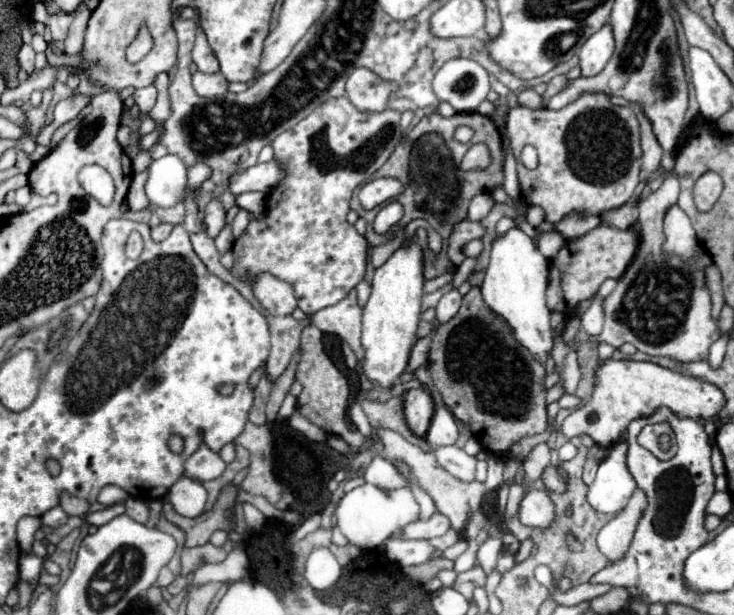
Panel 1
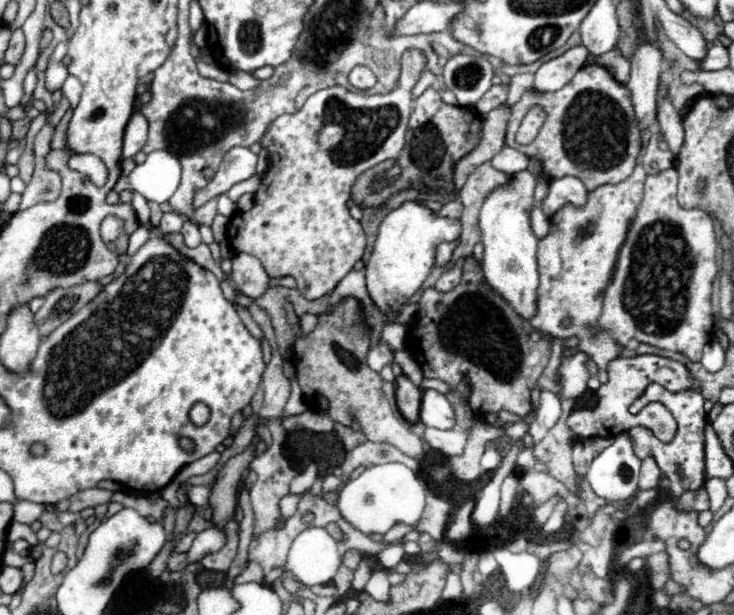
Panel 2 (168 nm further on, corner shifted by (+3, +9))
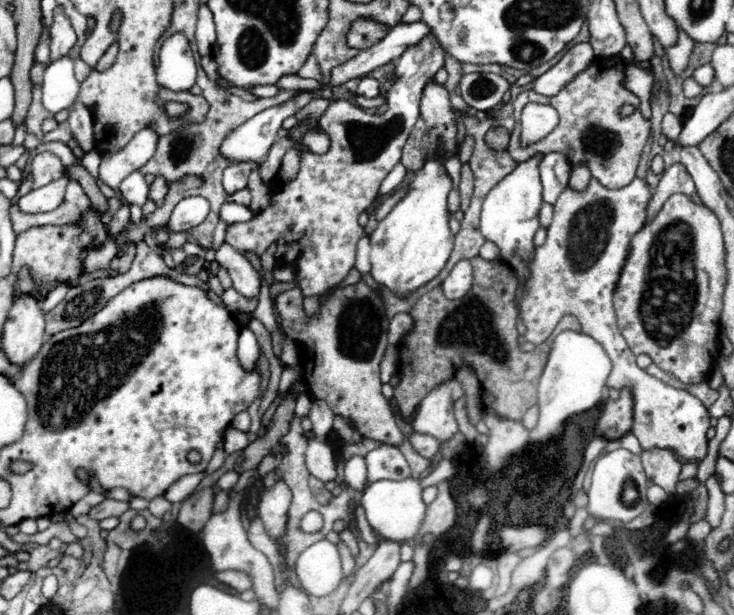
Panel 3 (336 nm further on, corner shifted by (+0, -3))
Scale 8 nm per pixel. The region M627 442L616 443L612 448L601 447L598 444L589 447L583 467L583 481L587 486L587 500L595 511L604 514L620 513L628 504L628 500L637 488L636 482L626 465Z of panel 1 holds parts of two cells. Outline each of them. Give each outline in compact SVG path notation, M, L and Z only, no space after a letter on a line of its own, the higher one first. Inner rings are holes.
M627 442L616 443L600 463L594 482L587 486L588 503L599 513L613 516L620 513L637 488L626 465L627 450Z
M598 444L589 447L587 458L583 467L583 481L586 486L590 486L594 482L597 469L600 463L608 457L611 448L601 447Z

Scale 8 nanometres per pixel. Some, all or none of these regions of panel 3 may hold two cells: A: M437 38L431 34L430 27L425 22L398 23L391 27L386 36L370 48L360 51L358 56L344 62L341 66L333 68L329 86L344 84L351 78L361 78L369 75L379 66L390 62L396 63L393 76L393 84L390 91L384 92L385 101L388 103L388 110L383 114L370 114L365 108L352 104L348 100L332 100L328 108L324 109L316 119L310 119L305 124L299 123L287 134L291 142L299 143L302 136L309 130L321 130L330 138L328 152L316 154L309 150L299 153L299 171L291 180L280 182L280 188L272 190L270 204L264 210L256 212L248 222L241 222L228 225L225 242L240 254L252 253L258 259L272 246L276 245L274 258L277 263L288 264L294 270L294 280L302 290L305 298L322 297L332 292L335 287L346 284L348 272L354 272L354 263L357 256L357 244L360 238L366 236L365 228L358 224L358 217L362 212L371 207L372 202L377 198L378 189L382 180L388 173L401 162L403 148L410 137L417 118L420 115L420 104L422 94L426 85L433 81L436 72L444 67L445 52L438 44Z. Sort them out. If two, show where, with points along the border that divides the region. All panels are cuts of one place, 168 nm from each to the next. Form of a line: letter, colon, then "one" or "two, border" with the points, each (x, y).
A: two, border (430, 34), (428, 33), (417, 43), (408, 47), (395, 61)

